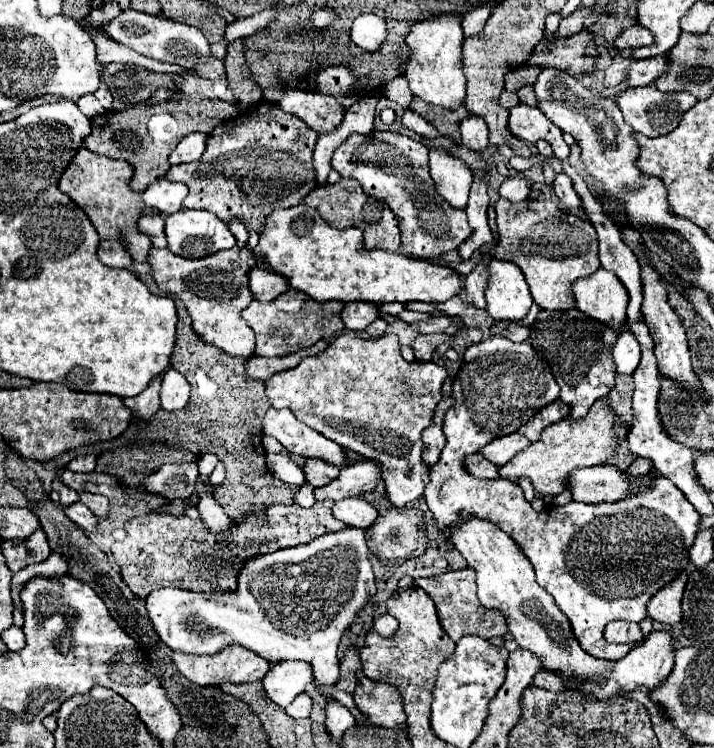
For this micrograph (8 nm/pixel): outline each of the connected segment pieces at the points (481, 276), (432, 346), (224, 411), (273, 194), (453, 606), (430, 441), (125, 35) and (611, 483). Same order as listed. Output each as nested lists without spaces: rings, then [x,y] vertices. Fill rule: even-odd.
[[[477,265],[467,277],[465,277],[465,291],[467,299],[475,309],[485,309],[485,297],[483,291],[487,287],[487,267]]]
[[[446,333],[419,335],[412,344],[415,359],[431,361],[437,346],[445,341],[451,341],[453,337],[454,335]]]
[[[175,299],[175,305],[177,305],[177,313],[179,313],[179,323],[177,323],[177,343],[175,343],[171,367],[175,371],[179,371],[183,377],[187,377],[187,381],[191,385],[189,403],[181,411],[159,409],[147,425],[131,423],[129,429],[117,439],[117,447],[119,445],[167,443],[167,445],[173,445],[179,449],[189,449],[195,455],[197,453],[199,455],[215,453],[219,457],[219,461],[225,465],[225,481],[219,487],[215,487],[213,497],[223,507],[225,515],[229,515],[231,521],[239,521],[241,517],[245,517],[249,513],[249,509],[257,509],[263,505],[271,505],[271,503],[291,505],[297,489],[293,485],[287,485],[287,483],[279,481],[277,477],[273,477],[265,467],[265,449],[261,445],[261,437],[263,437],[261,425],[263,425],[265,411],[271,407],[271,403],[265,395],[265,383],[259,379],[247,379],[247,375],[243,375],[243,371],[247,367],[247,359],[235,359],[235,357],[227,355],[225,351],[219,351],[217,347],[203,343],[203,339],[199,339],[199,335],[195,335],[195,331],[191,327],[191,317],[187,315],[187,309],[183,307],[183,303],[179,303],[179,299]]]
[[[259,101],[247,107],[233,119],[223,121],[215,131],[208,135],[203,157],[193,163],[173,165],[165,179],[181,181],[189,187],[189,195],[183,201],[185,209],[205,209],[215,213],[223,223],[229,223],[231,217],[243,221],[249,233],[263,233],[265,219],[275,209],[287,209],[299,205],[309,191],[317,187],[315,183],[315,167],[313,167],[313,149],[317,143],[317,133],[311,131],[303,121],[297,123],[295,115],[287,115],[281,111],[277,103]]]
[[[473,569],[447,571],[441,575],[435,575],[435,577],[419,577],[419,579],[415,579],[415,585],[421,587],[435,601],[439,623],[441,623],[443,631],[453,641],[459,641],[465,635],[477,635],[481,639],[491,639],[491,637],[503,637],[507,633],[507,625],[505,625],[503,615],[499,611],[485,609],[479,603]]]
[[[431,425],[423,431],[423,461],[427,465],[435,465],[439,461],[441,449],[445,445],[445,435],[439,425]]]
[[[127,9],[117,19],[113,19],[105,27],[105,31],[107,31],[107,35],[111,39],[131,47],[133,51],[137,51],[137,53],[141,53],[145,57],[181,65],[183,69],[187,69],[187,71],[191,71],[191,73],[195,73],[195,75],[199,75],[203,79],[219,79],[219,77],[225,75],[223,61],[219,61],[217,57],[213,59],[213,55],[209,51],[209,43],[207,43],[205,35],[197,27],[183,25],[183,23],[175,21],[175,31],[171,31],[171,19]]]
[[[593,465],[575,469],[567,479],[567,489],[573,495],[573,501],[583,503],[601,503],[601,501],[619,501],[629,495],[633,483],[647,483],[651,475],[637,477],[627,481],[625,473],[611,465]]]

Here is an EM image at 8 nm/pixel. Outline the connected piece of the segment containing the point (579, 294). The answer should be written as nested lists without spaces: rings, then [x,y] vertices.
[[[597,269],[595,273],[577,279],[577,283],[571,285],[571,293],[575,297],[575,309],[585,313],[587,317],[611,329],[625,325],[629,295],[625,285],[609,271]]]

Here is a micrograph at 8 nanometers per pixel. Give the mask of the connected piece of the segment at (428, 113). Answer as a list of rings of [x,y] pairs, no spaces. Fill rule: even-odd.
[[[413,99],[409,109],[421,115],[425,121],[429,121],[441,135],[451,137],[455,143],[459,143],[459,123],[471,115],[465,105],[461,105],[457,111],[447,111],[447,109],[439,109],[435,105],[423,103],[419,99]]]

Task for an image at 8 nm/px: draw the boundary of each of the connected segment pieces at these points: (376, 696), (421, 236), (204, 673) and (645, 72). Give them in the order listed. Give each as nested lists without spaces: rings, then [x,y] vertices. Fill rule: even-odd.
[[[357,671],[357,689],[353,691],[355,707],[363,715],[363,725],[379,725],[379,727],[407,727],[407,717],[403,713],[401,695],[389,683],[371,681],[365,673]]]
[[[375,131],[373,135],[351,135],[347,143],[343,143],[331,159],[331,167],[341,175],[349,177],[361,183],[363,191],[383,203],[389,205],[389,209],[395,213],[401,229],[401,249],[407,257],[439,257],[445,251],[457,251],[459,243],[467,241],[469,235],[469,223],[465,211],[453,209],[445,199],[441,199],[435,193],[433,179],[429,175],[429,157],[425,145],[413,141],[411,137],[405,137],[401,133],[391,131]]]
[[[239,645],[223,647],[223,651],[219,651],[215,655],[189,655],[189,653],[175,651],[173,663],[187,677],[187,680],[205,685],[205,687],[207,685],[221,685],[226,682],[241,684],[261,681],[263,675],[269,671],[269,663],[263,657],[255,655],[255,651],[249,651],[247,647],[239,647]]]
[[[651,57],[651,59],[639,59],[625,71],[625,83],[627,87],[643,87],[653,83],[659,75],[663,75],[669,67],[667,57]]]

